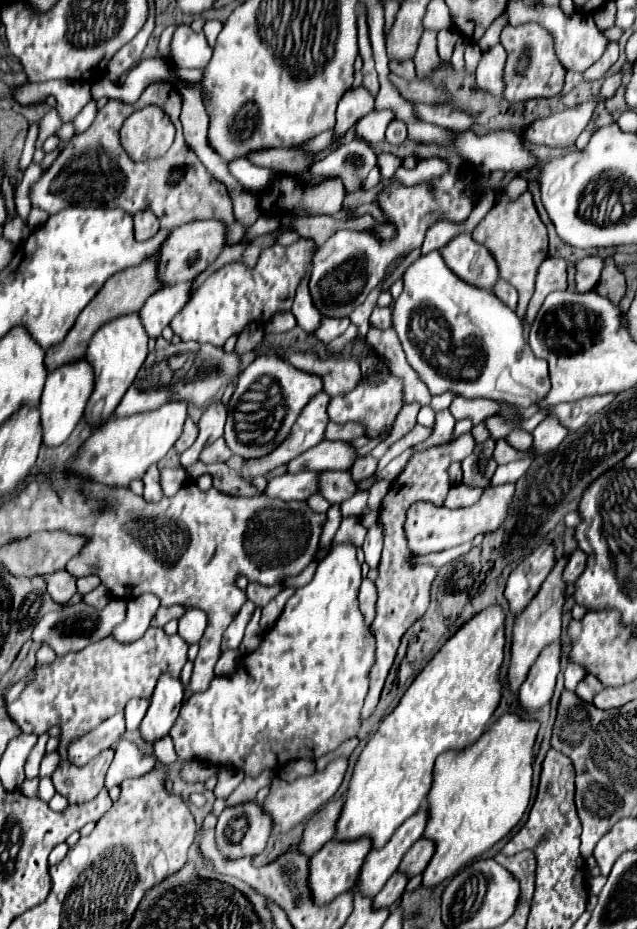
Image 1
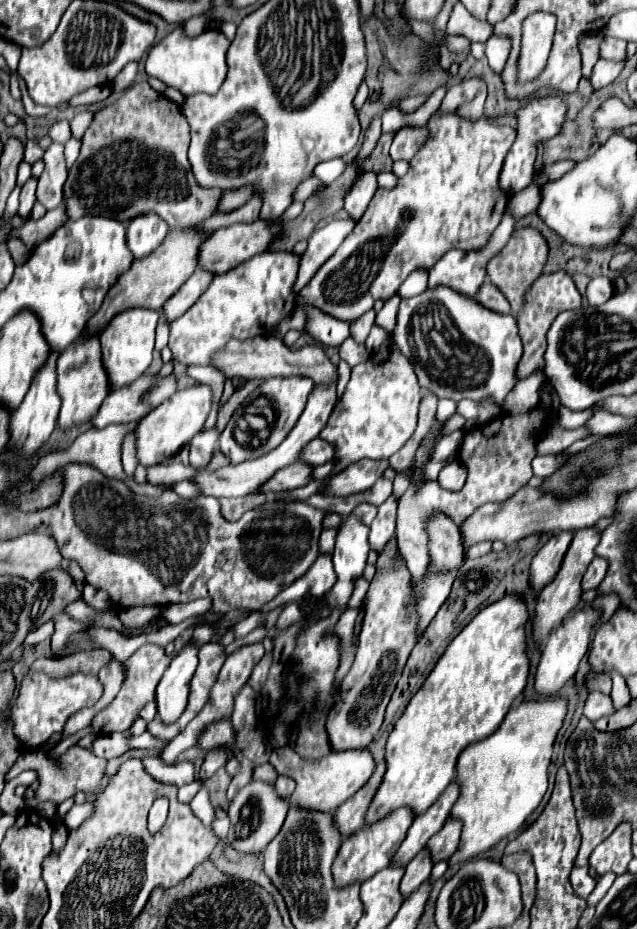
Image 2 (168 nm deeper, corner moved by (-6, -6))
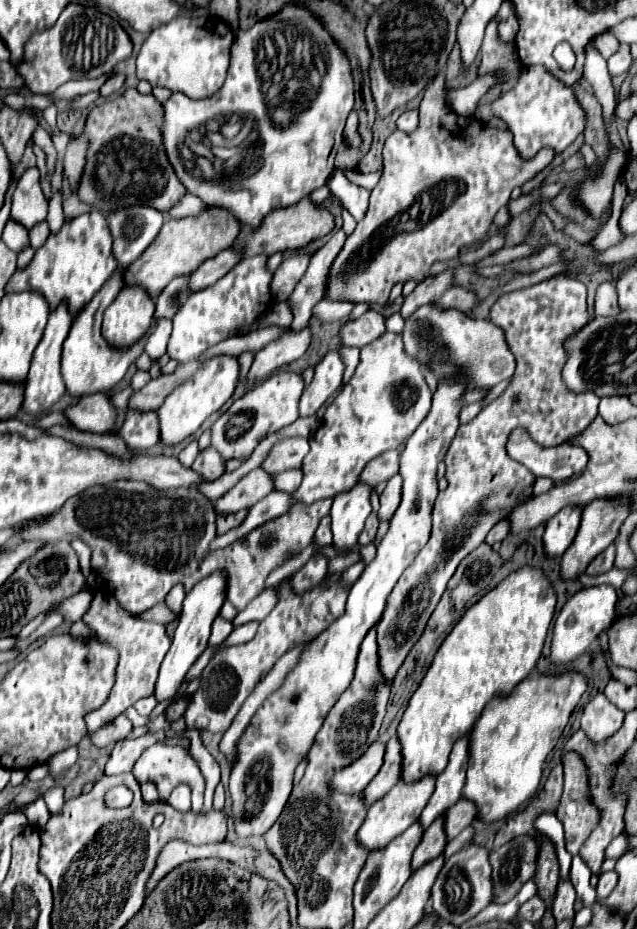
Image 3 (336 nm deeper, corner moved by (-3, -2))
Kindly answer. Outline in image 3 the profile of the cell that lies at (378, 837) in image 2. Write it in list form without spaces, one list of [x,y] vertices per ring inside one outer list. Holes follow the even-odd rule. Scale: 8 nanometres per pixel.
[[[425,777],[413,785],[405,785],[405,783],[397,783],[381,801],[373,803],[367,811],[367,817],[363,821],[363,825],[357,831],[357,841],[367,849],[367,851],[379,851],[385,849],[397,835],[401,835],[409,825],[413,825],[421,811],[425,809],[431,793],[435,789],[435,779],[433,777]]]

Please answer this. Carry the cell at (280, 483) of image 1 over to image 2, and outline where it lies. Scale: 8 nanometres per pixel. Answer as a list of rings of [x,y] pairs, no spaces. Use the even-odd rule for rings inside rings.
[[[362,459],[350,465],[348,469],[344,469],[340,475],[330,477],[330,483],[324,489],[324,495],[346,497],[352,493],[362,493],[370,489],[384,475],[386,469],[388,469],[388,459],[386,459],[386,465],[384,465],[384,459],[378,459],[378,461]]]

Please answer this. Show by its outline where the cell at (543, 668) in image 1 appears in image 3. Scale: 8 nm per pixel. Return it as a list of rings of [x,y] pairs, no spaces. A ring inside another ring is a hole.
[[[611,585],[583,587],[581,591],[577,591],[563,605],[563,609],[559,611],[559,617],[555,619],[553,639],[551,639],[551,661],[557,665],[565,665],[575,661],[579,655],[583,655],[589,649],[589,645],[599,637],[599,633],[613,623],[615,601],[617,601],[617,593]]]

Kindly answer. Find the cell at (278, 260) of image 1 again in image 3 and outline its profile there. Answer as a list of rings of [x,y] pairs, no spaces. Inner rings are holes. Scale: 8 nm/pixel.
[[[269,255],[243,259],[215,285],[193,293],[173,317],[173,333],[167,345],[169,357],[177,359],[179,363],[199,359],[209,347],[229,337],[235,337],[245,325],[255,323],[255,319],[259,319],[273,305],[271,297],[273,271],[269,271],[267,261]]]

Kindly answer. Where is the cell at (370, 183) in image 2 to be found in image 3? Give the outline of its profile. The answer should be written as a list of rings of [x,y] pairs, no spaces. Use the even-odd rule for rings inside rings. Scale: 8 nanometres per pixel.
[[[339,229],[339,233],[331,235],[331,239],[311,257],[307,273],[301,277],[297,283],[293,295],[289,297],[291,307],[293,307],[293,331],[301,331],[309,325],[311,319],[311,309],[315,303],[323,299],[323,289],[325,289],[325,277],[329,271],[329,263],[337,257],[337,251],[341,251],[341,243],[345,243],[345,231]]]

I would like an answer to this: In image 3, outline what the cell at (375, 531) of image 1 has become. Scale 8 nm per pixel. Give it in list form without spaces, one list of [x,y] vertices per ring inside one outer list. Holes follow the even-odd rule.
[[[393,475],[387,483],[387,487],[383,489],[383,493],[379,495],[379,521],[389,521],[395,513],[395,509],[399,507],[401,501],[401,475]]]

